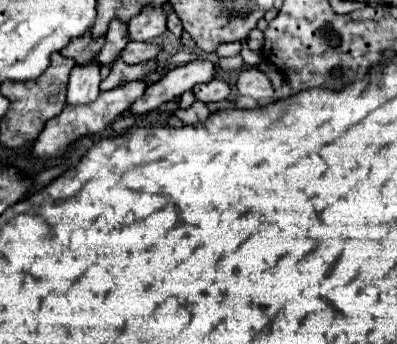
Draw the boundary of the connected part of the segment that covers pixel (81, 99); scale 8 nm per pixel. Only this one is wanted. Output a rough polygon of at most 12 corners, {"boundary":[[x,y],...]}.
{"boundary":[[76,66],[68,80],[68,106],[92,104],[100,66]]}

